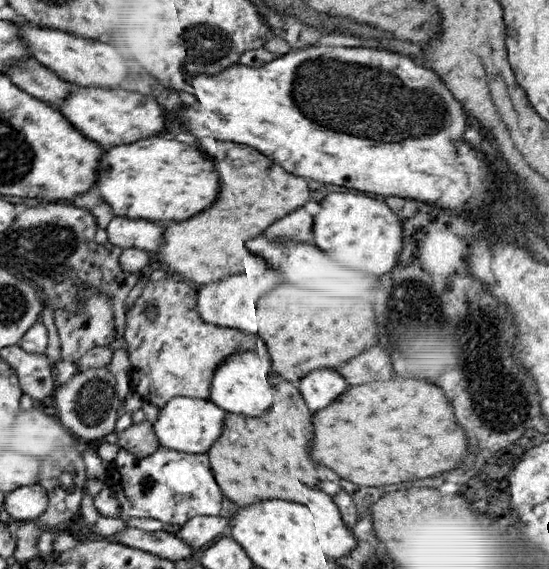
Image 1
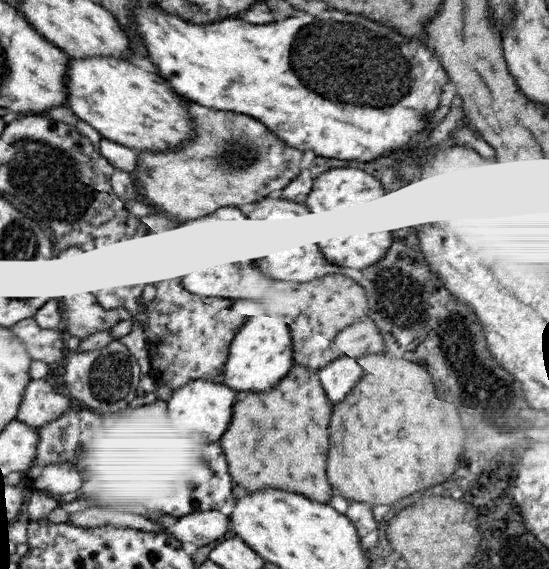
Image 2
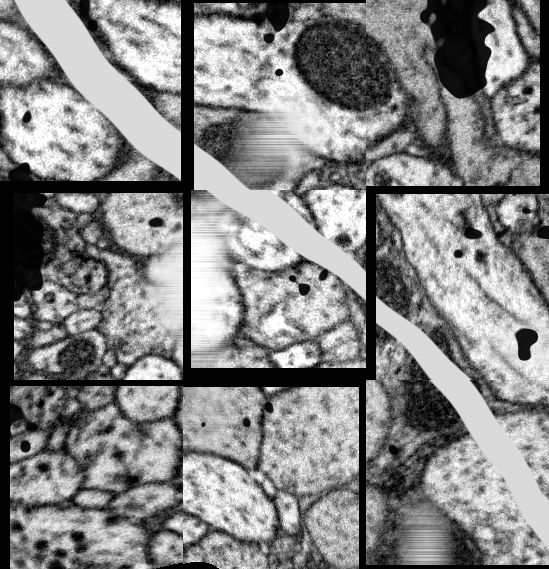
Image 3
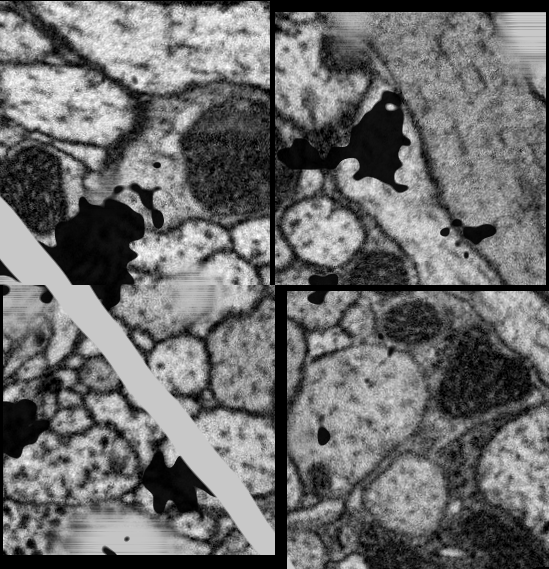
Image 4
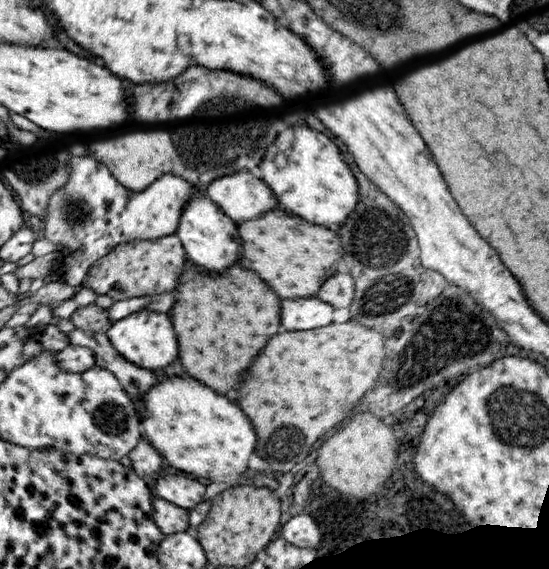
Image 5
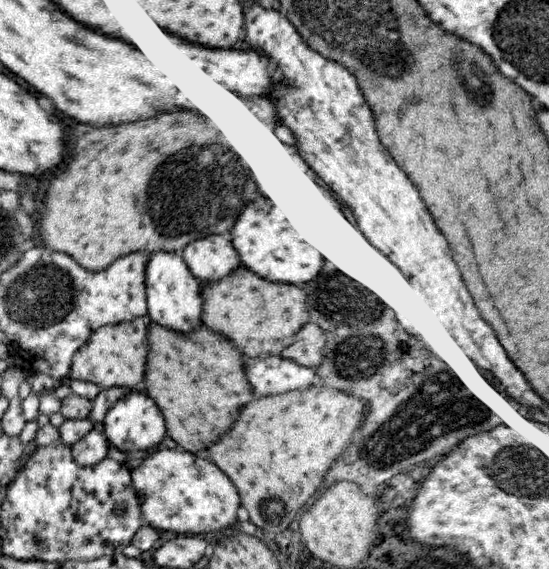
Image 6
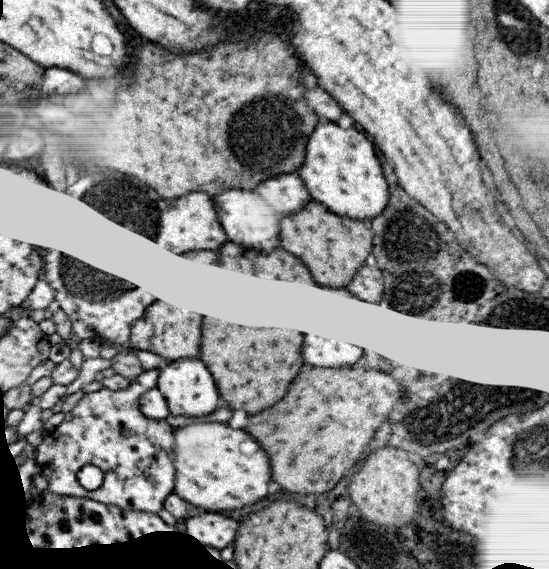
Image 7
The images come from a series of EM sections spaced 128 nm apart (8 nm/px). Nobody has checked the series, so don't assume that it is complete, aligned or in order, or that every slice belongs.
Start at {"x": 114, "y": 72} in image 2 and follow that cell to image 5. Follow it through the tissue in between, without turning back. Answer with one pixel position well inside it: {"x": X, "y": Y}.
{"x": 58, "y": 96}

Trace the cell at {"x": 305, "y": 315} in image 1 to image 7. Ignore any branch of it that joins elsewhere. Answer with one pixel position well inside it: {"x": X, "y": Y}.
{"x": 332, "y": 247}

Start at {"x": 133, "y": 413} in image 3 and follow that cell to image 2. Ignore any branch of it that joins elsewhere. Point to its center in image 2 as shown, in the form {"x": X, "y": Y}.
{"x": 197, "y": 412}

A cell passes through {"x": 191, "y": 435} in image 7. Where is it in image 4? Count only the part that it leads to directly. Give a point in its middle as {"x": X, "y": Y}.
{"x": 239, "y": 453}

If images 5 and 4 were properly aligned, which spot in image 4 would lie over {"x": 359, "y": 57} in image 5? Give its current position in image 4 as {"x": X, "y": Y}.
{"x": 348, "y": 46}

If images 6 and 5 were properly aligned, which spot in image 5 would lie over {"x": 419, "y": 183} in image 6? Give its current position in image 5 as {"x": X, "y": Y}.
{"x": 410, "y": 113}

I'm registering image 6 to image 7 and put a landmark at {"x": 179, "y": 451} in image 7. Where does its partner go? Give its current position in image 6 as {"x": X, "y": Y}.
{"x": 133, "y": 483}

